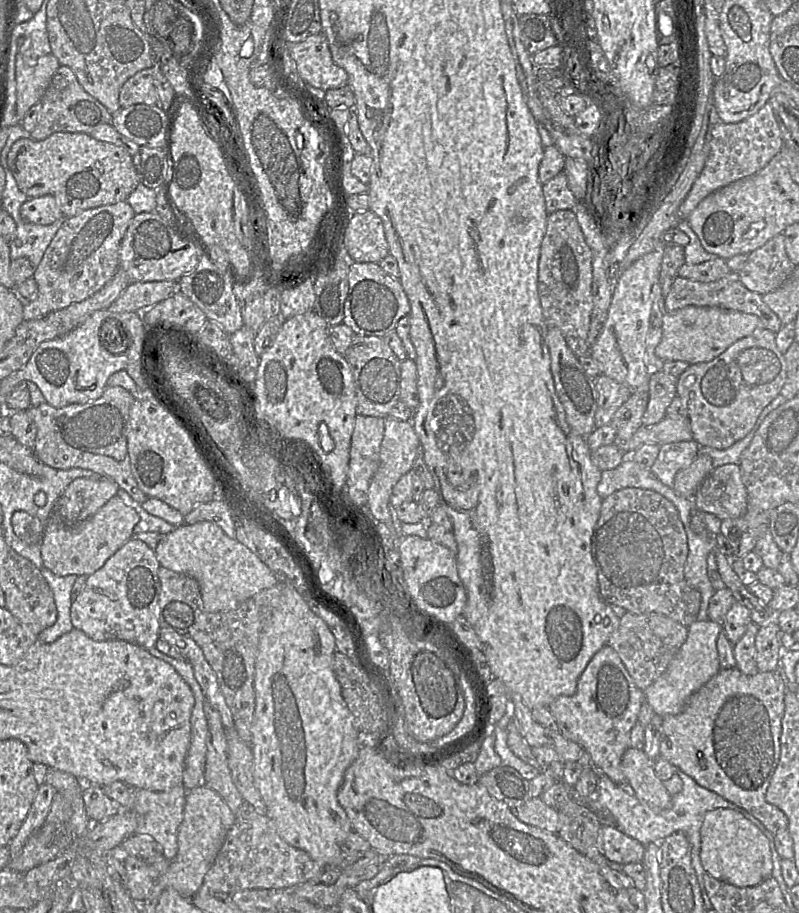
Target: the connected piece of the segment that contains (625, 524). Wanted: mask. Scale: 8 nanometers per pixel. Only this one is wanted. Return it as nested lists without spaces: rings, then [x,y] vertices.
[[[624,488],[617,490],[604,498],[601,505],[600,515],[591,537],[591,551],[597,569],[598,590],[603,600],[608,604],[620,606],[629,613],[661,614],[687,627],[695,621],[698,621],[697,614],[700,610],[701,593],[697,589],[691,587],[686,582],[684,576],[684,566],[688,556],[687,534],[677,509],[671,501],[661,494],[653,490],[642,488]]]

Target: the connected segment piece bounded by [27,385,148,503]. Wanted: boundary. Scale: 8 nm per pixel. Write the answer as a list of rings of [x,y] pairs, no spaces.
[[[106,386],[96,400],[85,404],[54,407],[47,403],[27,409],[37,426],[33,446],[36,457],[44,464],[60,470],[82,468],[100,477],[113,480],[118,486],[118,496],[138,503],[148,497],[140,490],[131,473],[127,452],[127,427],[129,413],[136,396],[121,387]]]

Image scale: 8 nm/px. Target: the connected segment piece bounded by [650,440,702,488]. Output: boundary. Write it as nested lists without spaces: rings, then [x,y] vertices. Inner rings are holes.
[[[693,440],[663,444],[650,471],[665,486],[673,488],[676,474],[692,463],[700,447]]]

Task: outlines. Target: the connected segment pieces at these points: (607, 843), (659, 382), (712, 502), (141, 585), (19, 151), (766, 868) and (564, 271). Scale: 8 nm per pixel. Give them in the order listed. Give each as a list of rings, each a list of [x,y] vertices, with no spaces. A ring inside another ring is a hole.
[[[603,824],[598,834],[598,845],[608,860],[621,865],[642,863],[646,848],[613,824]]]
[[[652,372],[649,378],[647,407],[642,417],[644,426],[655,424],[666,417],[666,410],[677,396],[678,377]]]
[[[739,463],[715,467],[701,483],[692,499],[699,511],[710,513],[721,521],[743,516],[747,511],[748,495]]]
[[[128,540],[100,569],[87,576],[82,592],[71,605],[73,628],[95,641],[123,640],[156,649],[161,630],[156,616],[161,593],[159,568],[152,548],[140,540]]]
[[[57,132],[44,140],[18,139],[7,154],[7,169],[29,198],[52,195],[67,218],[84,210],[125,201],[139,185],[131,155],[122,147],[80,132]]]
[[[723,808],[708,812],[700,829],[700,838],[701,864],[717,880],[737,887],[751,887],[772,877],[773,863],[769,840],[740,813]]]
[[[572,210],[549,214],[539,259],[539,298],[546,324],[562,332],[577,357],[590,353],[588,333],[593,309],[592,261],[592,251],[586,243],[576,214]]]

